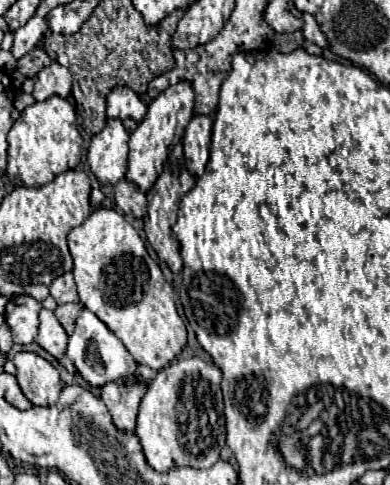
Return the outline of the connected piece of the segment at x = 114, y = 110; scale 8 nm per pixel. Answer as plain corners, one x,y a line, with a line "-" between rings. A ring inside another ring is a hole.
115,86
115,90
111,90
111,94
107,96
107,116
109,118
133,118
137,122
141,122
145,118
147,112
147,104
141,100
141,96
137,92
133,92
127,86

